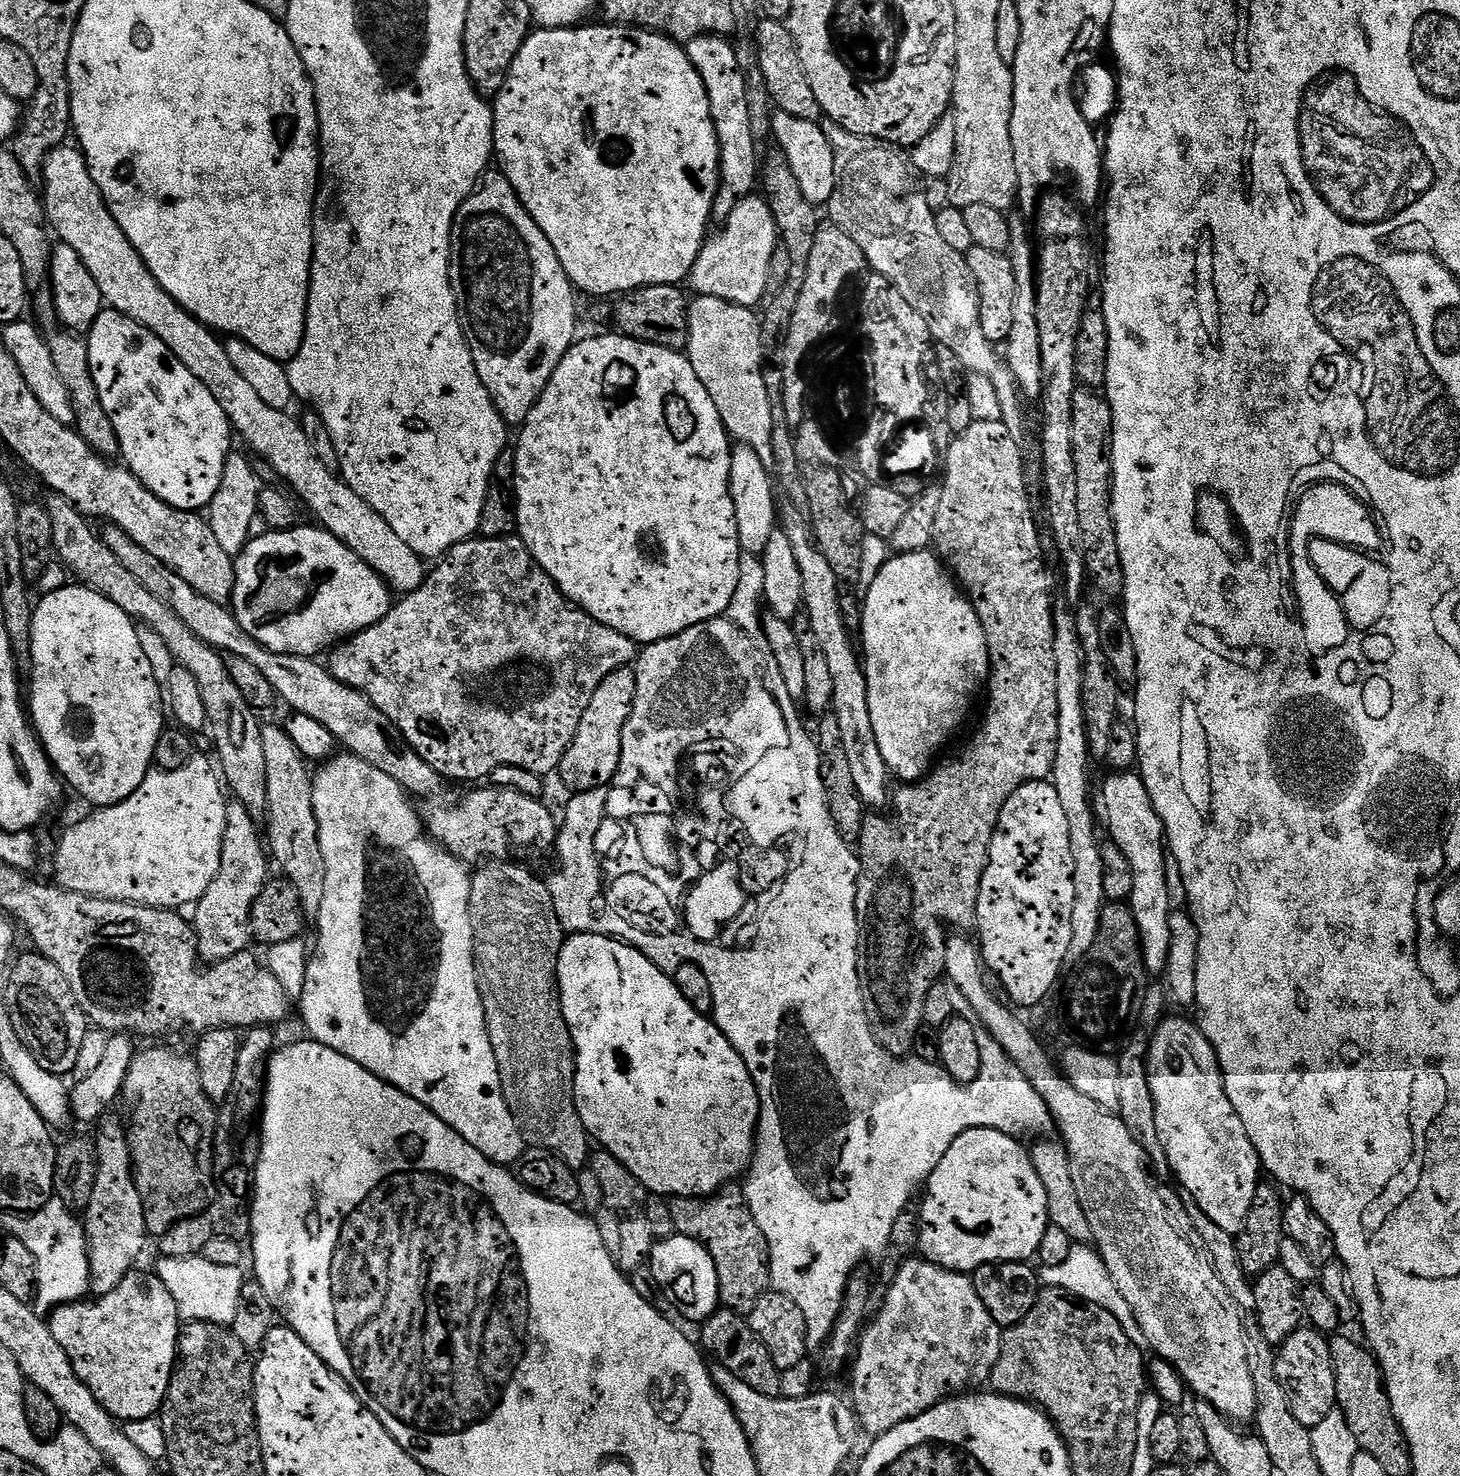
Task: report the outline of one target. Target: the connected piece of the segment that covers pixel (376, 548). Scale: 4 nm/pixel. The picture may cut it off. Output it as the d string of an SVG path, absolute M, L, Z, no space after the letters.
M61 146L49 152L44 163L44 213L48 216L51 231L57 237L60 235L62 243L70 246L90 270L101 291L103 303L113 312L134 318L134 322L146 326L162 338L162 342L166 342L178 362L182 362L182 366L186 366L186 370L190 370L190 374L194 374L194 378L198 378L198 382L202 382L206 390L218 398L218 406L222 406L228 415L235 435L239 439L241 436L261 456L260 460L289 484L287 487L295 493L301 505L308 504L309 510L320 519L317 520L319 527L354 550L354 554L358 554L366 566L373 568L393 593L407 594L418 590L426 575L422 557L410 550L410 546L406 546L406 542L390 530L390 522L375 512L333 469L322 466L314 450L310 450L304 425L297 417L295 420L285 410L274 410L274 406L266 406L266 402L258 398L254 386L250 386L250 382L246 382L246 378L230 366L230 358L224 349L225 341L201 320L195 320L181 304L170 298L170 294L166 294L166 290L162 290L138 250L134 250L126 234L122 234L118 222L114 222L114 214L110 214L92 171L88 169L88 159L79 147L68 147Z

